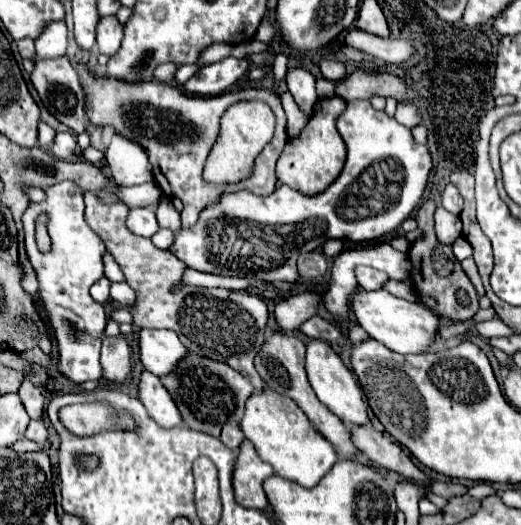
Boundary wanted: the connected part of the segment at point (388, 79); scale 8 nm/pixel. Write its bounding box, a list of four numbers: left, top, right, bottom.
[335,70,407,102]

